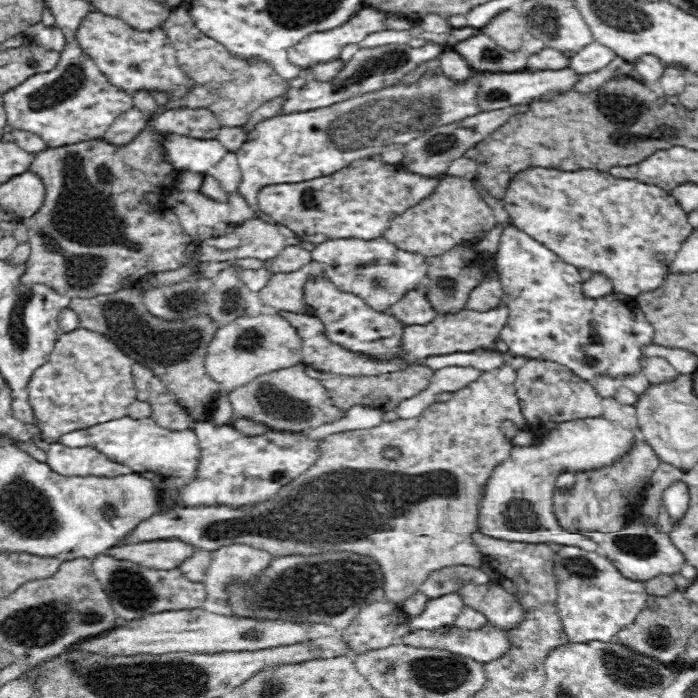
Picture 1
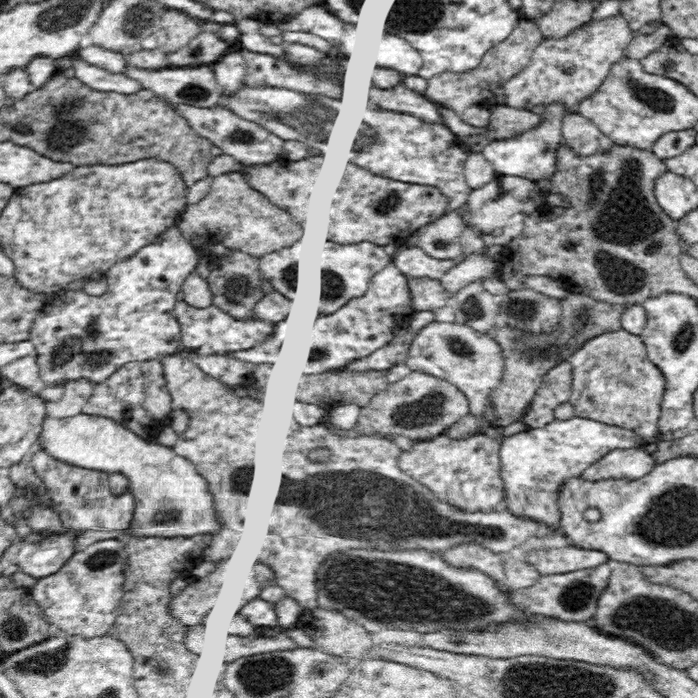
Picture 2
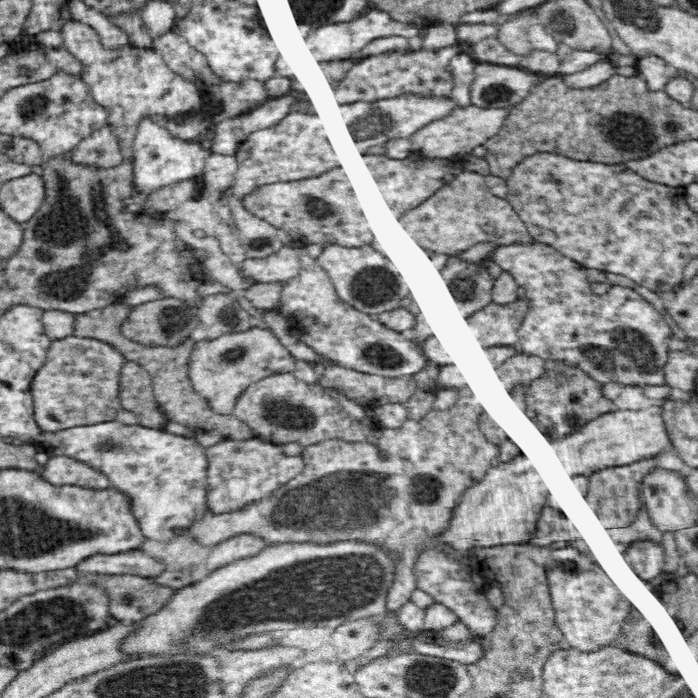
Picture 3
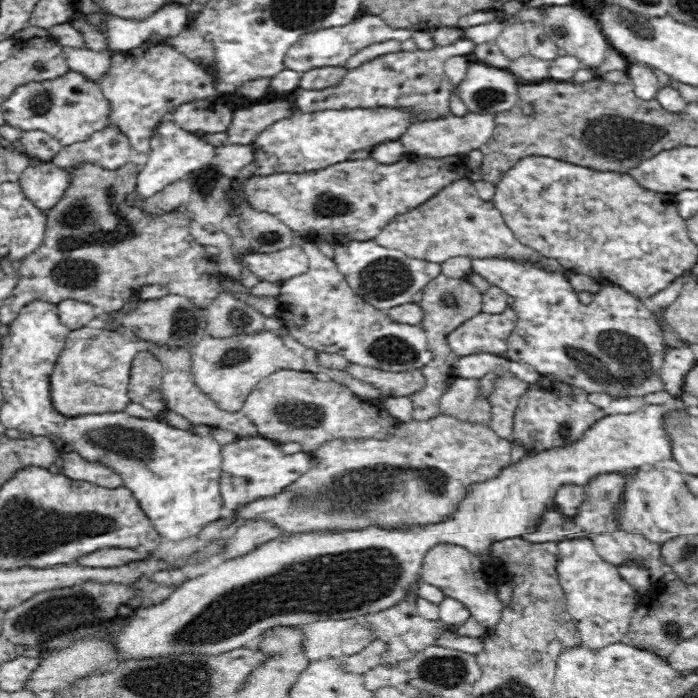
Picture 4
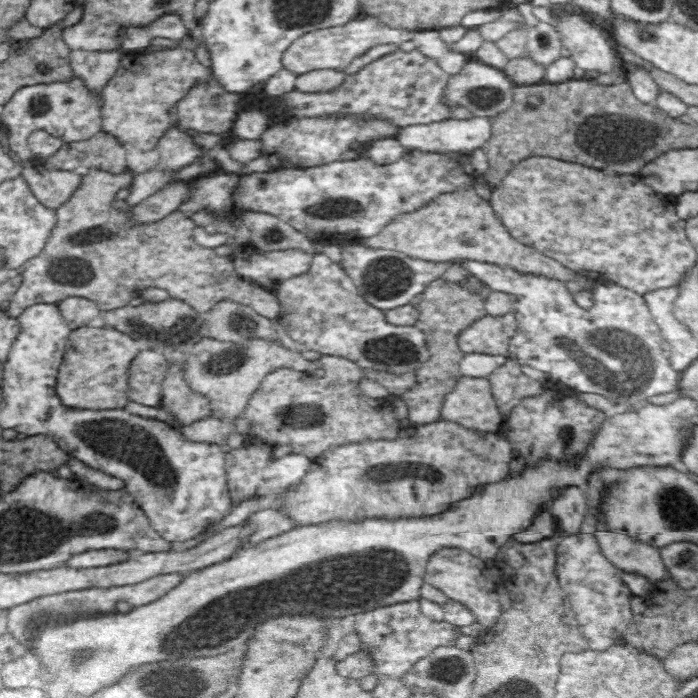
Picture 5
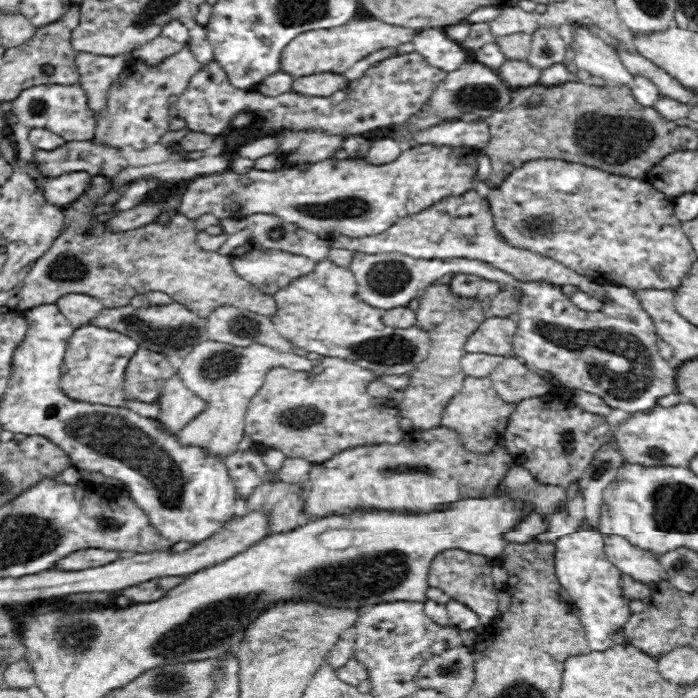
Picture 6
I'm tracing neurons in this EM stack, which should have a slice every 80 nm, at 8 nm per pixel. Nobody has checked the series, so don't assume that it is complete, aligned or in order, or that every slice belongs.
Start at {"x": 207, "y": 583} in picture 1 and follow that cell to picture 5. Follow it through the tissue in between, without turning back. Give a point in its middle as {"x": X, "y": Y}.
{"x": 268, "y": 523}

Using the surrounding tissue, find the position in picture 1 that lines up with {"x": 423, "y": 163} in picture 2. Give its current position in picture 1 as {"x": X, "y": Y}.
{"x": 283, "y": 160}

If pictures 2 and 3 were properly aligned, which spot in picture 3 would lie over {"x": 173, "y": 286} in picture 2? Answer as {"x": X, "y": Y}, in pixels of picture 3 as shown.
{"x": 525, "y": 283}

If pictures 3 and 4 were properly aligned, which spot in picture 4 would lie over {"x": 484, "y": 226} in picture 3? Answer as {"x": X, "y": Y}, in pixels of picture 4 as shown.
{"x": 472, "y": 233}

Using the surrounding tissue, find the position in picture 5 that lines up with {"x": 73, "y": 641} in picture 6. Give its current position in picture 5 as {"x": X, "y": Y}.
{"x": 73, "y": 641}

